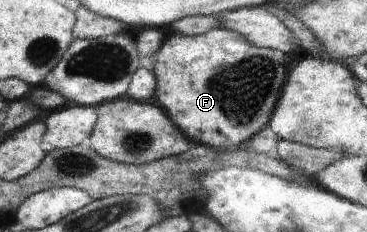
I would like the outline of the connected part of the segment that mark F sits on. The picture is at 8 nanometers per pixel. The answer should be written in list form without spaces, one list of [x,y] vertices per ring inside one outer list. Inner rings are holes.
[[[221,27],[209,28],[204,34],[186,36],[170,33],[157,51],[157,99],[155,103],[165,109],[169,119],[181,129],[191,143],[203,143],[215,149],[237,147],[249,141],[260,129],[268,125],[279,93],[285,83],[287,67],[285,55],[274,49],[253,47],[243,36]]]

